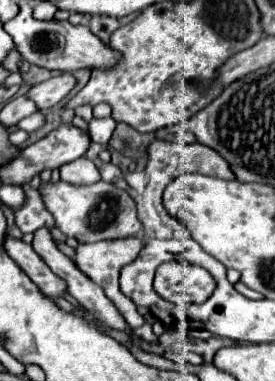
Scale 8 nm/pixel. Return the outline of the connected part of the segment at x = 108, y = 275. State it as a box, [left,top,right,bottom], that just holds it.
[74,237,146,329]

